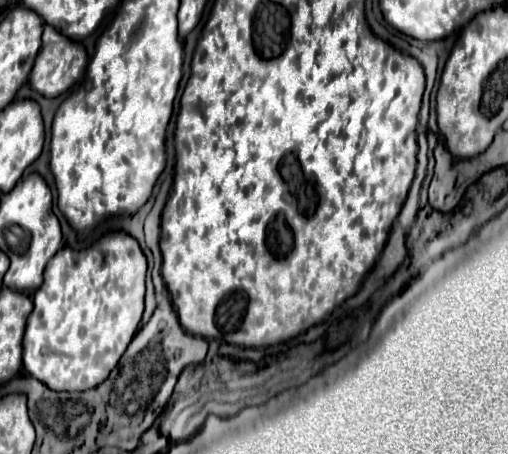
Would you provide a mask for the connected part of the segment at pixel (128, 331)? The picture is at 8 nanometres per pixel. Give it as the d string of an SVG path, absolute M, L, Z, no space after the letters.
M118 230L116 234L104 234L98 242L84 250L60 248L58 254L46 264L44 282L34 292L34 310L26 322L22 340L24 348L24 370L44 382L50 390L88 390L104 382L110 370L118 364L126 346L140 327L144 312L144 278L146 278L146 256L140 250L136 238Z

